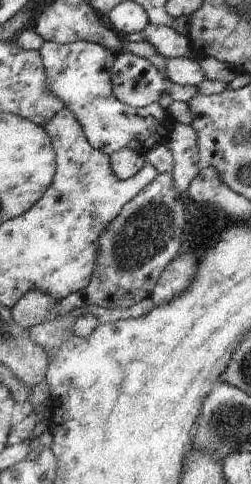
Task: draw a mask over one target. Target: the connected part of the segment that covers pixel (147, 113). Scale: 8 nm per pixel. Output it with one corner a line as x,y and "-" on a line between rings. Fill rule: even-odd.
44,41
41,55
49,88
80,122
89,144
109,155
122,148
132,148
145,154
153,146
165,142
175,121
159,103
146,107
130,107
120,103
112,93
110,70
119,56
102,46
87,41
58,45

